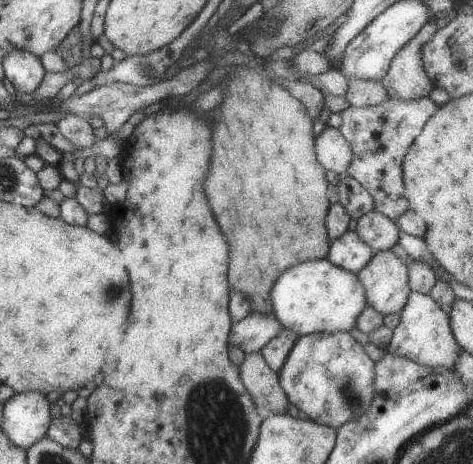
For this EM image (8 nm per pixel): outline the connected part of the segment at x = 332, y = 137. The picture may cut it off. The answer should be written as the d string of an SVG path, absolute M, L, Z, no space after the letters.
M325 127L314 138L314 149L318 163L325 170L340 176L346 174L345 170L352 158L351 147L337 128Z

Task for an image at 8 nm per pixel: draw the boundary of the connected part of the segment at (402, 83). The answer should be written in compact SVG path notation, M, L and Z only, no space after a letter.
M428 20L391 58L389 68L379 80L389 98L414 101L428 96L432 84L419 58L423 42L431 40L431 34L437 30L437 20Z

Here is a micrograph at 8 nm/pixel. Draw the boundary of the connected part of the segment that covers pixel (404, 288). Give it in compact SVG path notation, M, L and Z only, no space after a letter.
M392 250L375 252L371 260L356 272L356 276L365 290L367 305L373 310L377 310L383 316L401 312L410 291L405 260L395 256Z

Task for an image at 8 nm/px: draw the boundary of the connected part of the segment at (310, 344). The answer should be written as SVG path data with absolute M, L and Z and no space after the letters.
M349 332L311 333L298 336L278 372L287 400L307 419L338 429L359 418L375 396L374 362Z

